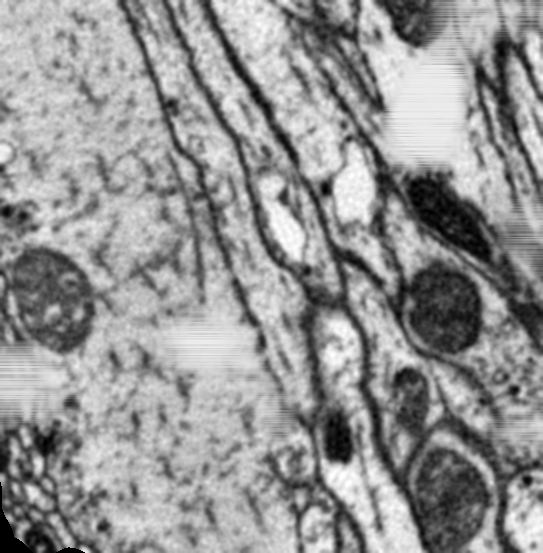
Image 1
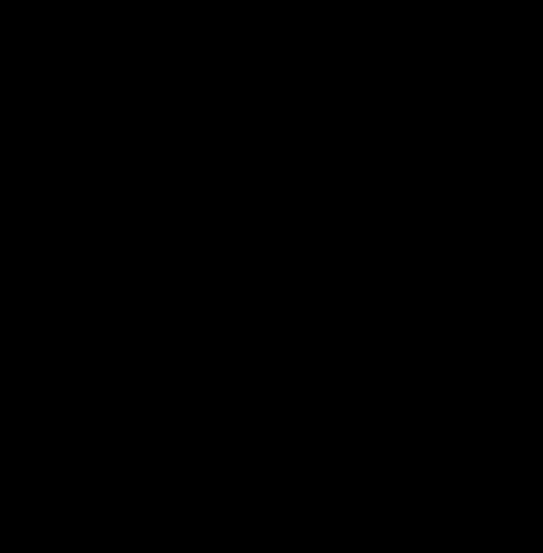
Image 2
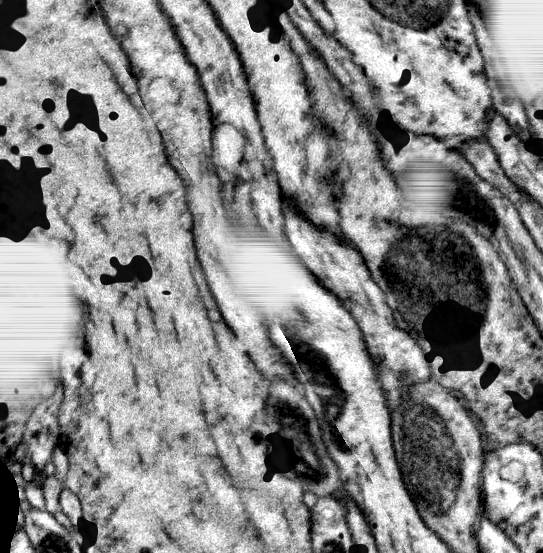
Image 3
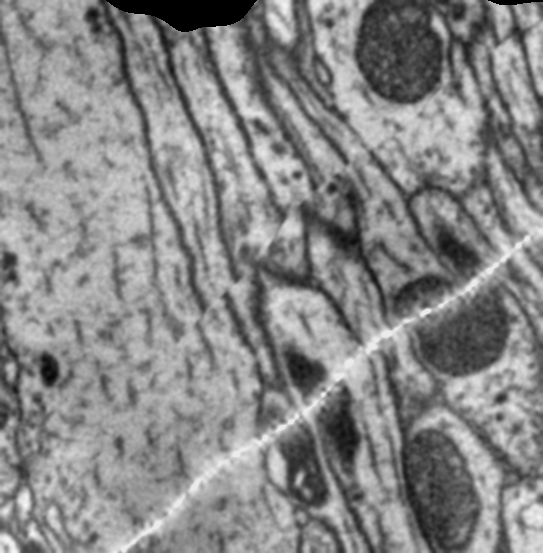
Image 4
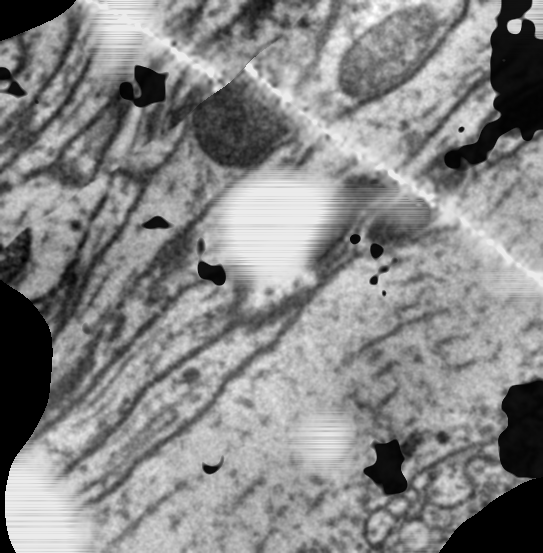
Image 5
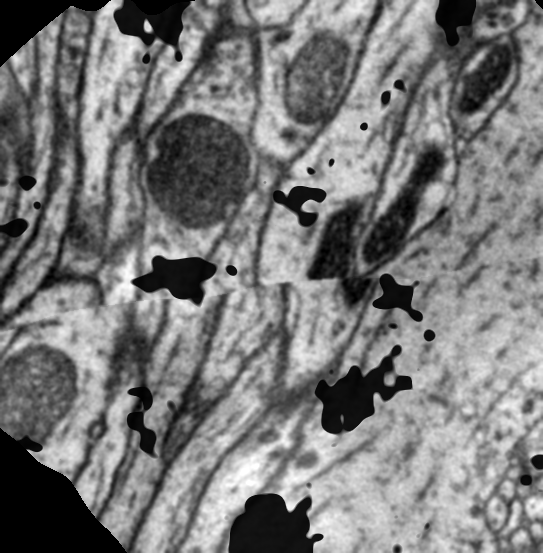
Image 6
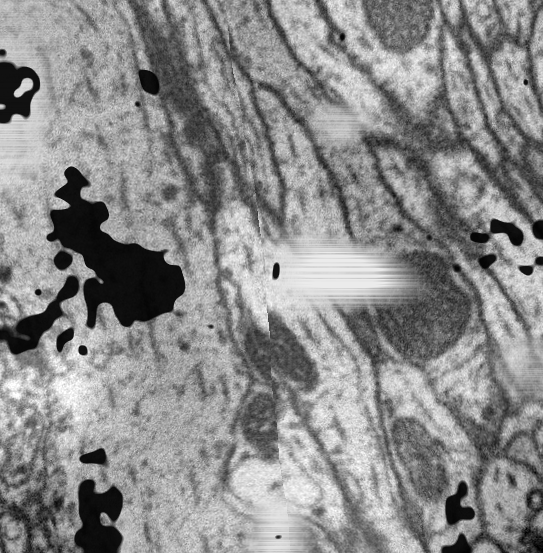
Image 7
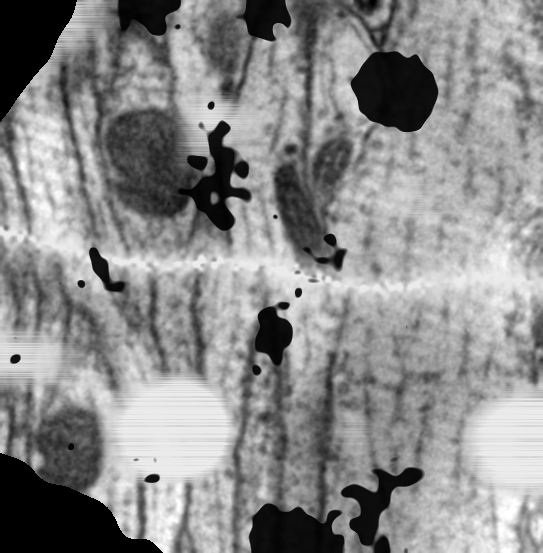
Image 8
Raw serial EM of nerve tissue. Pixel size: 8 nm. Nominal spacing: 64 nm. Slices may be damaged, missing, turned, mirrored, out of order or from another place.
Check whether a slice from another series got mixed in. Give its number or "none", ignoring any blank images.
none

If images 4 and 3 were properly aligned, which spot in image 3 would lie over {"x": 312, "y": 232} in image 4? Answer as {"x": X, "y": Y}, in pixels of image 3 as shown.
{"x": 284, "y": 188}

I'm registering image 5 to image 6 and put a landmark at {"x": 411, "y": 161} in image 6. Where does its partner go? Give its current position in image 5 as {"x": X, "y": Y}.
{"x": 428, "y": 165}

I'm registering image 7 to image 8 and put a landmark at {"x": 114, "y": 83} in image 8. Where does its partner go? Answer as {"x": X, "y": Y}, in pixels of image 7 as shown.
{"x": 480, "y": 355}

